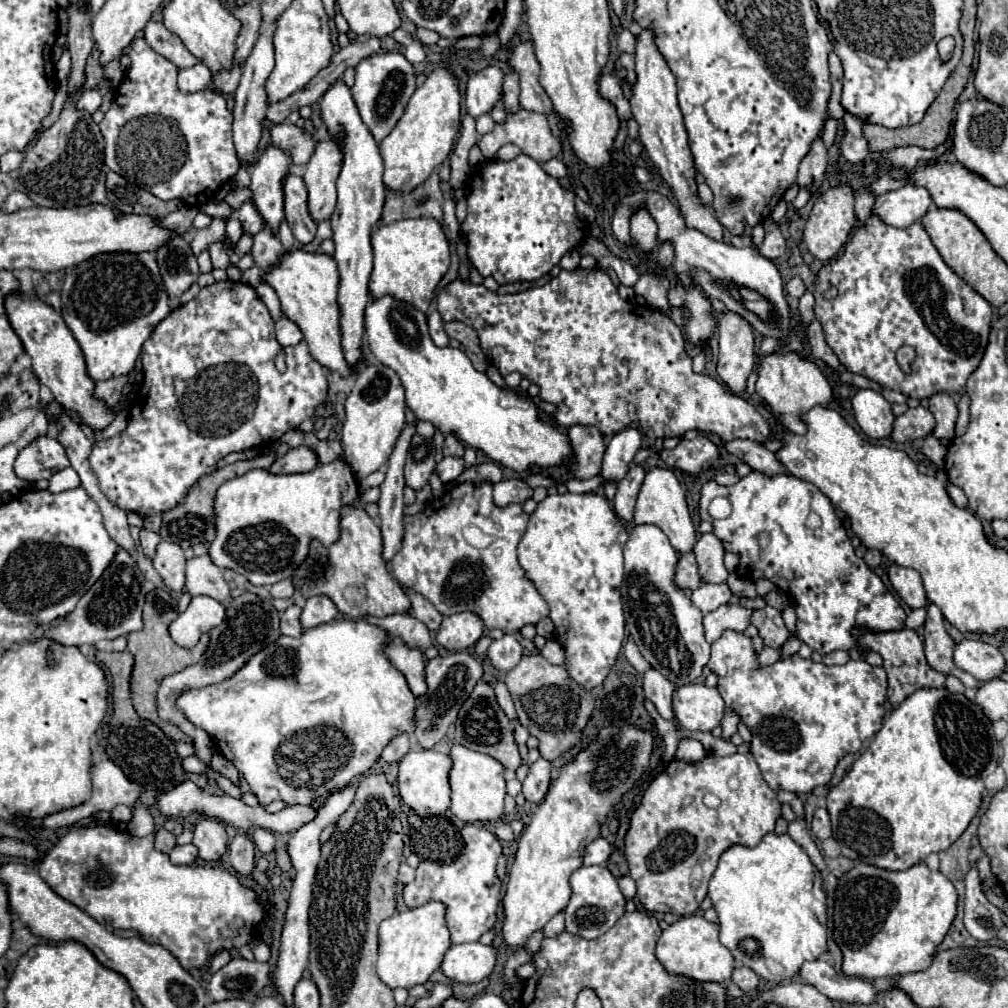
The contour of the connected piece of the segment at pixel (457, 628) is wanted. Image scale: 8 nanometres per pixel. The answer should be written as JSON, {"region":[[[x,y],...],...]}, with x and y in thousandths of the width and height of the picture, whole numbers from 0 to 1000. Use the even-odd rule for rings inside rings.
{"region":[[[469,607],[449,609],[439,613],[439,619],[434,629],[434,637],[445,647],[463,645],[471,641],[471,637],[479,631],[479,625],[481,621],[473,609]]]}

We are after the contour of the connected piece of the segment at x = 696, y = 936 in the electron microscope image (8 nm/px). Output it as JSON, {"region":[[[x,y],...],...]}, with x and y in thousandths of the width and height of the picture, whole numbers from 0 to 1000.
{"region":[[[697,907],[678,909],[674,911],[674,915],[658,923],[652,935],[652,950],[668,966],[678,966],[689,972],[705,972],[713,976],[723,974],[729,962],[727,946],[719,942],[719,938],[715,938],[713,935],[713,917],[701,915]]]}

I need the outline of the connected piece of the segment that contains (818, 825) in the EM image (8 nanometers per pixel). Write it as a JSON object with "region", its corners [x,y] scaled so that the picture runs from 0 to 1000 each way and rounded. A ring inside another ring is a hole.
{"region":[[[811,802],[809,808],[807,808],[807,815],[805,815],[805,825],[818,833],[824,829],[824,815],[822,815],[822,806],[820,802]]]}

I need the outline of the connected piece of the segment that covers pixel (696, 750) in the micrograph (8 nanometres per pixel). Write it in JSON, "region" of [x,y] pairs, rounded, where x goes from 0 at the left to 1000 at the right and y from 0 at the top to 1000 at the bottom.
{"region":[[[676,732],[672,738],[670,752],[678,756],[695,756],[695,752],[701,752],[701,744],[689,732]]]}

